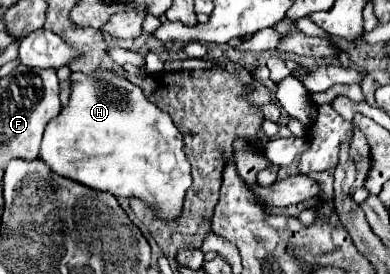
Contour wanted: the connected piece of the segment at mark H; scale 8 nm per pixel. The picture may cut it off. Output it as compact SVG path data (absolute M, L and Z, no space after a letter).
M95 71L95 73L71 73L71 81L73 81L73 91L71 91L71 99L69 99L69 105L61 109L61 113L47 125L45 133L43 133L43 141L41 141L41 159L45 161L47 167L51 167L53 173L61 175L61 177L67 177L67 179L73 179L85 187L91 187L91 189L97 189L97 191L107 191L115 197L123 195L123 197L139 197L143 199L147 205L151 205L159 217L163 219L173 219L181 213L181 207L183 207L183 199L185 199L185 191L191 187L191 165L183 153L183 137L179 133L179 129L173 125L171 117L167 113L163 113L161 109L157 109L157 105L153 105L139 87L135 87L133 83L129 83L127 79L115 75L113 71Z

